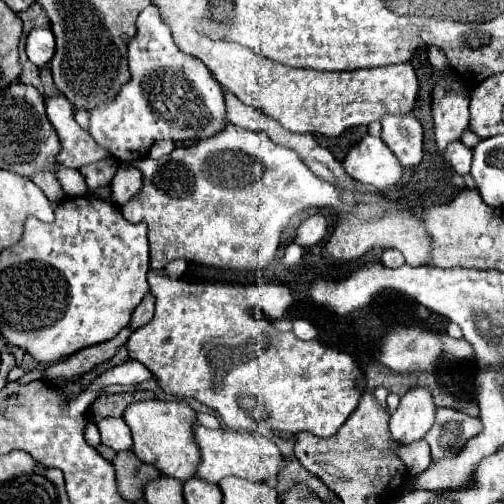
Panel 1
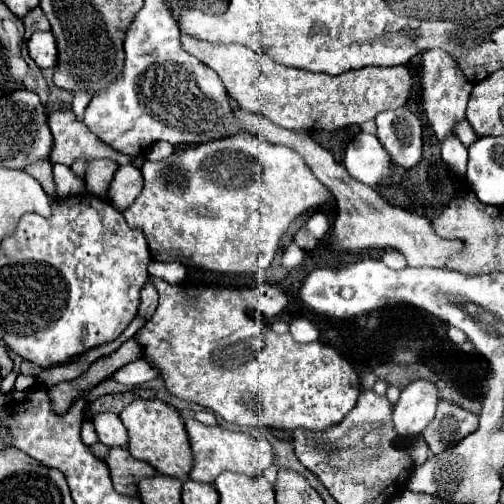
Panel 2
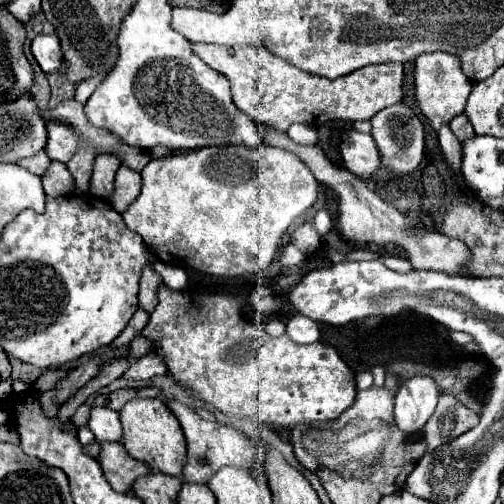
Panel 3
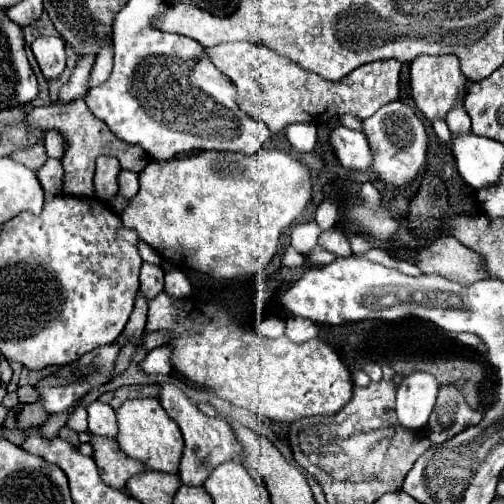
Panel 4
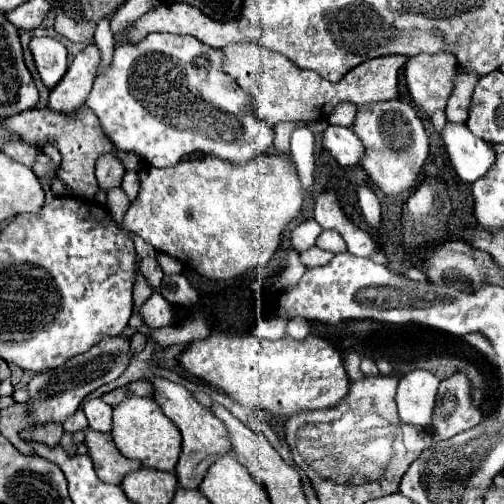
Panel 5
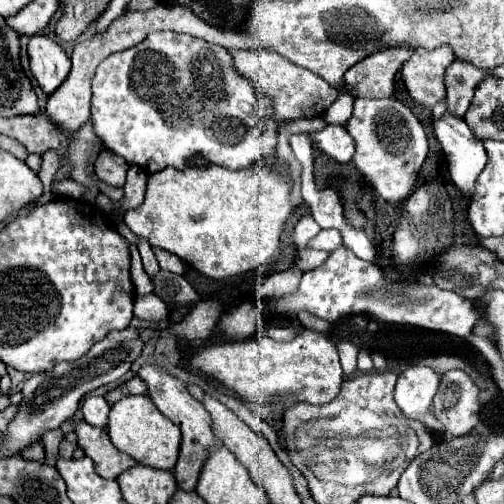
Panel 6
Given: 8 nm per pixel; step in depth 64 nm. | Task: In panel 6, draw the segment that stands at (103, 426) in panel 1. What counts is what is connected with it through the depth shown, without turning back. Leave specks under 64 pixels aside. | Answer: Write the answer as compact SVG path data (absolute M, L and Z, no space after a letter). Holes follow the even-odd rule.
M88 396L82 402L82 416L92 426L106 428L108 412L110 412L110 404L104 400L104 396Z

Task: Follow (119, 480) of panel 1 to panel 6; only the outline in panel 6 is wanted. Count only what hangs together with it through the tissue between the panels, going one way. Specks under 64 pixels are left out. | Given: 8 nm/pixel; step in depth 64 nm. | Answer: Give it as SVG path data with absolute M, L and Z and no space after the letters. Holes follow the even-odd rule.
M84 420L74 422L74 432L78 436L78 446L94 462L94 468L100 476L116 480L124 470L136 466L136 460L120 452L108 438L104 428L88 426Z

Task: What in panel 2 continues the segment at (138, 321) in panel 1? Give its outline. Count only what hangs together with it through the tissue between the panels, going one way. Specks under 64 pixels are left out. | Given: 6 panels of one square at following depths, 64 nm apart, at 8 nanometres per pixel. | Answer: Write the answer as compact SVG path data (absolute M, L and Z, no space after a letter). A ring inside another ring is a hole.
M146 280L144 288L140 290L140 308L138 308L138 314L148 320L148 318L152 318L156 306L158 306L158 292L156 292L154 284L150 280Z

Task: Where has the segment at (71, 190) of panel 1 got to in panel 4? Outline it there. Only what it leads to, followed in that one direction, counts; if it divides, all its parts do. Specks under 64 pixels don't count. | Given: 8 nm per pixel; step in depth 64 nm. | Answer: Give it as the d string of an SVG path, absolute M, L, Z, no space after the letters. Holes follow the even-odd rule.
M48 158L42 168L38 168L38 180L44 188L44 192L50 192L50 194L58 194L62 190L62 176L64 176L64 170L62 170L62 164L60 160L52 160Z

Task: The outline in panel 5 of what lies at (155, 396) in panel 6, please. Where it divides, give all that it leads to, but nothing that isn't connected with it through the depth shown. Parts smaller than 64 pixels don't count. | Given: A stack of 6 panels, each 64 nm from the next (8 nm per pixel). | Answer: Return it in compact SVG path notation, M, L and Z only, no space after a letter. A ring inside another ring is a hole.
M148 376L148 380L154 386L154 394L152 398L156 400L156 404L160 406L160 410L178 426L178 430L182 432L182 454L180 460L176 464L176 476L180 486L184 488L198 488L206 470L210 468L210 464L220 456L230 452L230 442L226 438L226 428L224 424L210 412L206 410L202 404L198 404L194 400L194 396L176 382L170 382L166 378L160 376Z

